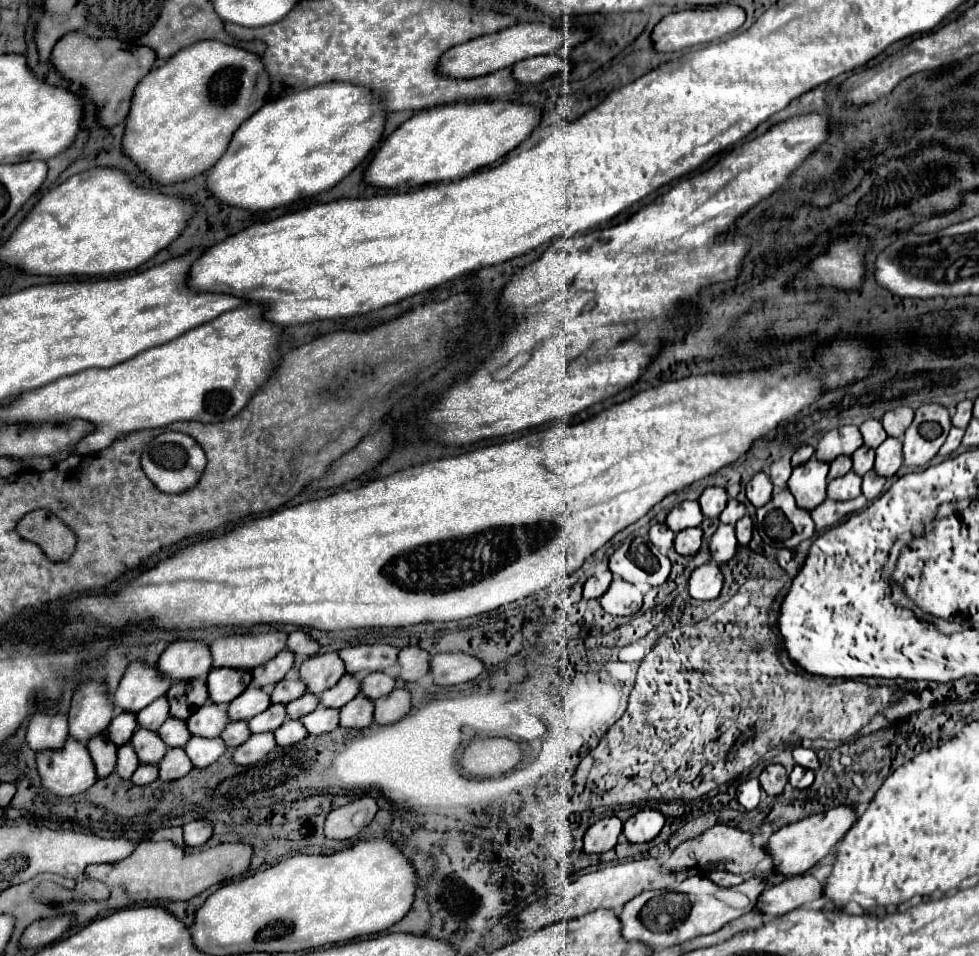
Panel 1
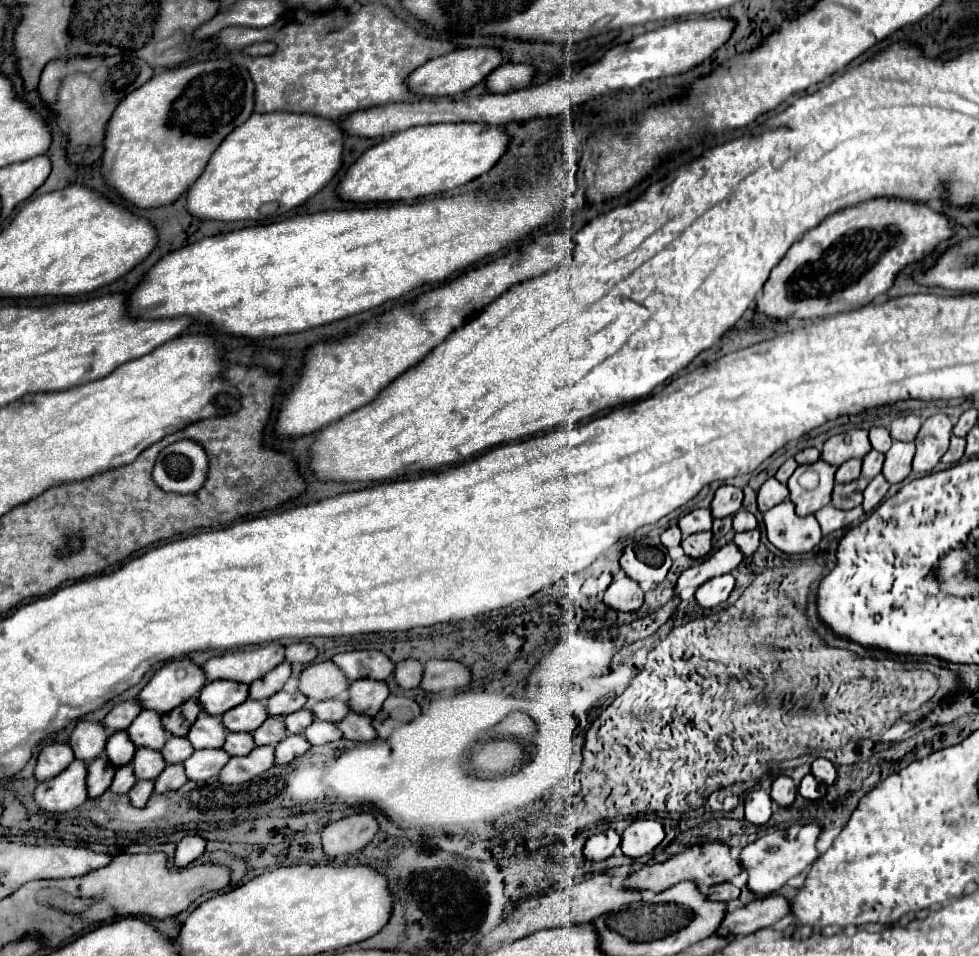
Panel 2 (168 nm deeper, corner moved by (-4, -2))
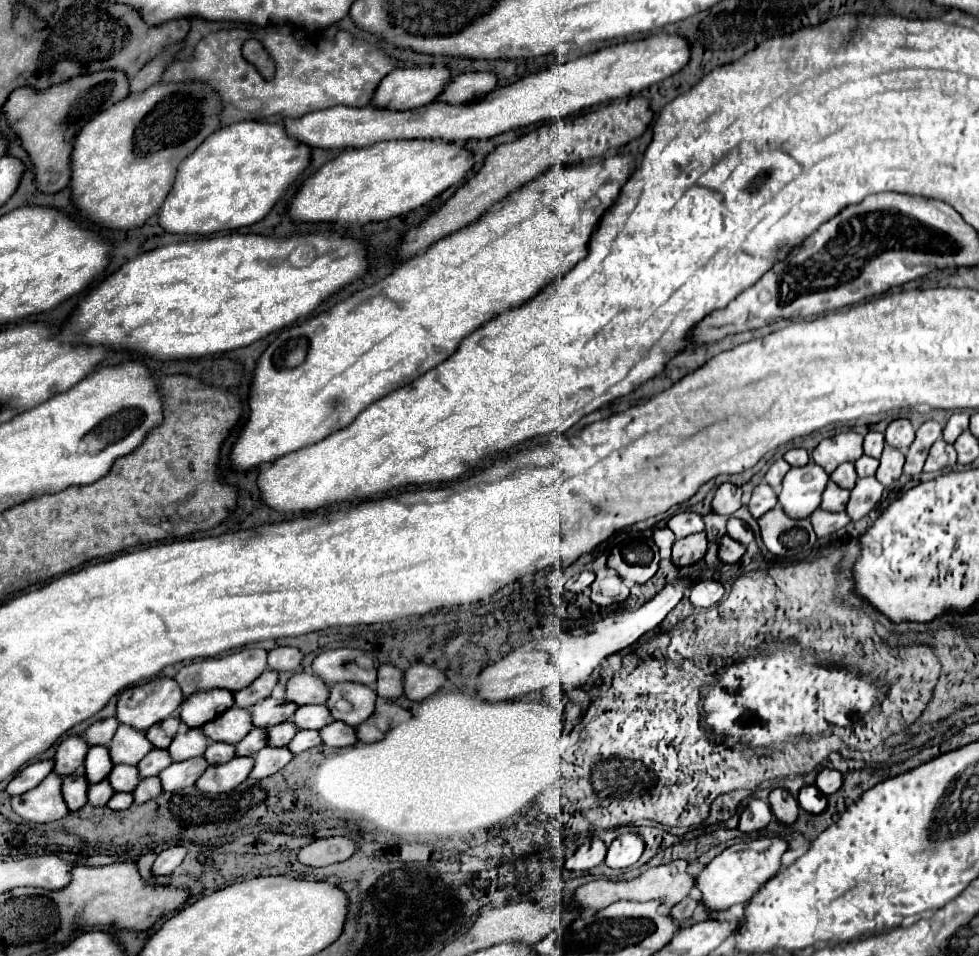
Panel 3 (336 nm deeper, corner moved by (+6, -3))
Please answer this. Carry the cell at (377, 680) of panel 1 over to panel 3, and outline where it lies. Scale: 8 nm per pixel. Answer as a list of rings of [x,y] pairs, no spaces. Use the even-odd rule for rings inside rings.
[[[341,682],[331,686],[331,696],[327,708],[335,720],[341,720],[353,728],[365,722],[375,710],[377,694],[371,686],[361,686],[353,682]]]

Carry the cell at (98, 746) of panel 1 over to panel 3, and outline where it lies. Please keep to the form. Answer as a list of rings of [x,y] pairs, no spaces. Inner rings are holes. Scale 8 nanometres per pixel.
[[[83,772],[63,778],[63,798],[71,812],[87,804],[87,790],[89,790],[89,782]]]

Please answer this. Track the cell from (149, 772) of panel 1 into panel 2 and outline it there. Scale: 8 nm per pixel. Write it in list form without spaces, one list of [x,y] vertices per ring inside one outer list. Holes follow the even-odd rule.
[[[137,781],[129,791],[131,805],[133,807],[145,807],[151,793],[153,793],[153,781]]]

